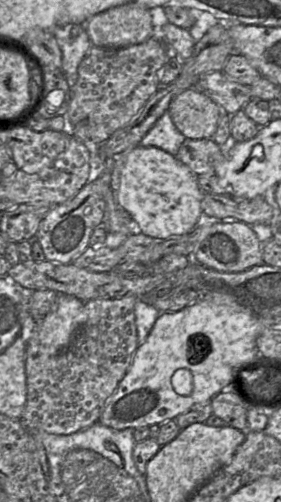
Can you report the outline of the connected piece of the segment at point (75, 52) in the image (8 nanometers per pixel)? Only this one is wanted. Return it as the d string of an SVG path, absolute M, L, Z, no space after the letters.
M85 26L84 30L77 36L74 41L57 40L57 42L62 53L61 69L69 86L69 89L72 89L78 79L78 66L85 55L88 53L92 44L89 40L87 32L85 31Z

